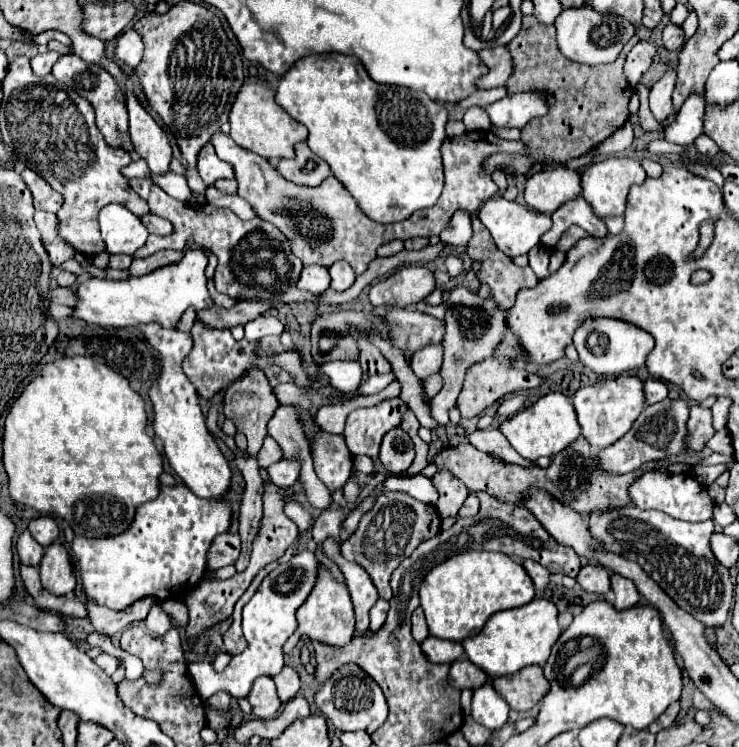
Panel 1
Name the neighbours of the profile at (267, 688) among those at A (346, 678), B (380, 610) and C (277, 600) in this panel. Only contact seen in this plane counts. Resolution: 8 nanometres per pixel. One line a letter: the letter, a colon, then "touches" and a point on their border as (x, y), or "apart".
A: apart
B: apart
C: touches (255, 680)

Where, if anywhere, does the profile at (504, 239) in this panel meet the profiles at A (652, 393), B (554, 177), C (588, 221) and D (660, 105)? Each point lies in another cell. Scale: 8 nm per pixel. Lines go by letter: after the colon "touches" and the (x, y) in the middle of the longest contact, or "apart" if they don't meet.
A: apart
B: touches (537, 211)
C: touches (547, 230)
D: apart

